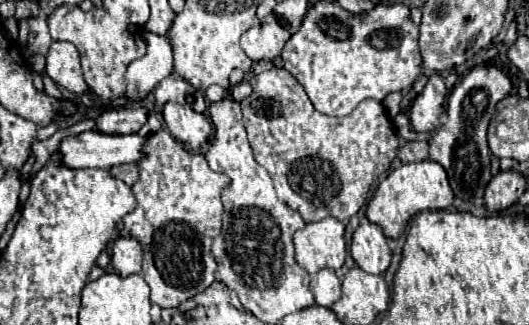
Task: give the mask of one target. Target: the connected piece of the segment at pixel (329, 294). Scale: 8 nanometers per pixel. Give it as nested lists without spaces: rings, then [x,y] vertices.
[[[321,269],[311,277],[311,291],[317,305],[331,307],[335,301],[341,299],[341,281],[333,269]]]

